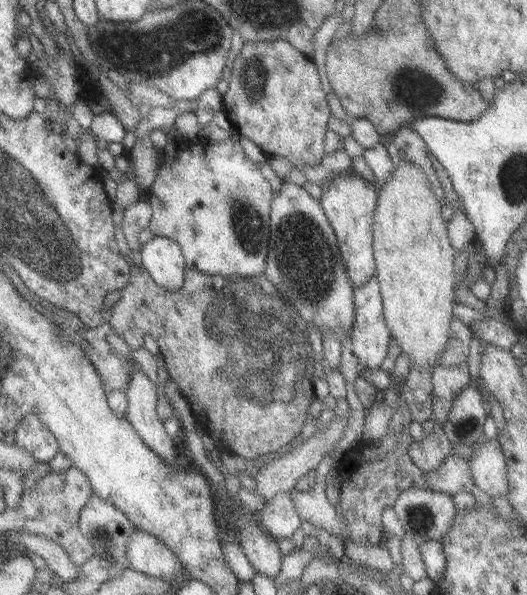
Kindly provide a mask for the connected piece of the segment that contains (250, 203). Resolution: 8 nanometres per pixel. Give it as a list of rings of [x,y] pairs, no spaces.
[[[200,134],[195,140],[184,140],[181,146],[177,146],[173,150],[173,154],[161,154],[160,165],[157,166],[157,173],[153,185],[145,190],[144,199],[149,203],[151,214],[149,219],[148,228],[153,237],[164,237],[175,242],[179,248],[182,259],[184,260],[184,267],[195,269],[197,272],[209,274],[211,276],[227,277],[229,275],[239,276],[257,276],[262,274],[266,265],[267,257],[267,239],[269,238],[269,209],[270,202],[272,201],[273,192],[269,185],[263,179],[263,173],[255,162],[249,160],[244,154],[237,141],[233,138],[225,138],[223,142],[208,142],[205,135]]]

